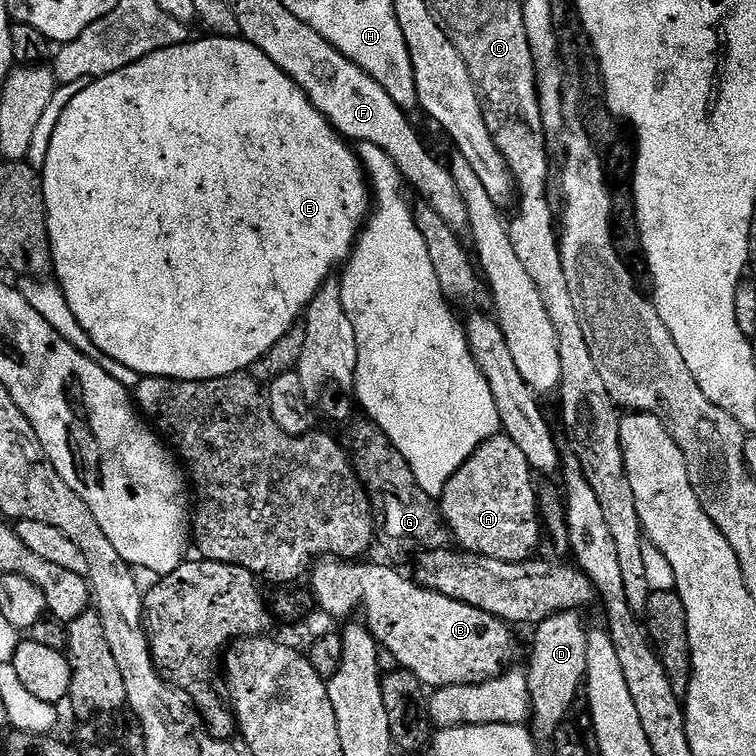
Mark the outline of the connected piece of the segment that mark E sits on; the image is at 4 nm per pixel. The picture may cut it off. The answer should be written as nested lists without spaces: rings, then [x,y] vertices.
[[[205,35],[205,40],[189,39],[186,44],[170,46],[166,50],[158,50],[130,66],[126,66],[121,72],[115,72],[109,76],[102,76],[98,80],[85,83],[68,100],[68,105],[60,112],[56,124],[51,125],[52,137],[50,138],[50,150],[46,154],[46,162],[42,169],[44,182],[44,201],[46,202],[46,214],[48,215],[48,233],[50,234],[50,246],[52,247],[52,272],[55,283],[64,291],[66,302],[70,302],[70,310],[74,310],[74,318],[78,318],[78,326],[86,330],[86,334],[94,342],[97,353],[109,360],[120,362],[122,366],[130,366],[141,378],[146,376],[168,376],[172,380],[213,380],[223,376],[233,376],[235,372],[248,372],[266,350],[274,346],[282,337],[292,329],[305,315],[308,304],[318,294],[318,290],[330,279],[336,267],[347,261],[352,254],[356,243],[356,237],[360,229],[364,227],[370,215],[370,185],[368,177],[364,175],[364,167],[360,164],[360,157],[356,155],[353,145],[345,140],[328,119],[312,105],[310,98],[301,88],[288,77],[258,46],[254,46],[249,40],[235,36]]]

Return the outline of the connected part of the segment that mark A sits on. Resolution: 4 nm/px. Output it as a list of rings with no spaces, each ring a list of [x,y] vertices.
[[[503,434],[491,436],[466,463],[457,470],[446,482],[444,492],[438,498],[440,512],[444,516],[444,522],[453,541],[457,540],[459,547],[465,552],[477,552],[480,556],[498,558],[506,562],[522,564],[525,560],[531,560],[537,555],[536,547],[540,544],[540,532],[542,536],[542,517],[538,503],[538,484],[532,481],[534,470],[518,450],[518,445]]]

